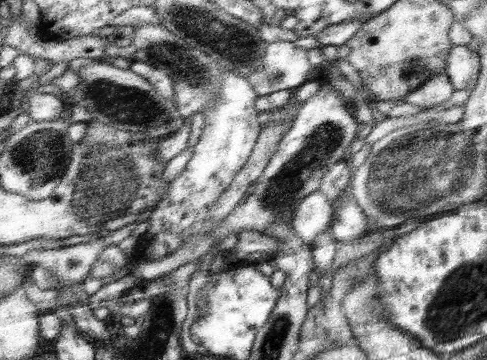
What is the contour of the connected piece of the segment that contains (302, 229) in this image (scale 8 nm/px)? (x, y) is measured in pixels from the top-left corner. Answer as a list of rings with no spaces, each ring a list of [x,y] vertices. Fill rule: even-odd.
[[[319,189],[302,197],[302,200],[299,207],[294,208],[289,221],[303,243],[310,245],[323,232],[329,230],[334,219],[334,208],[332,202]]]

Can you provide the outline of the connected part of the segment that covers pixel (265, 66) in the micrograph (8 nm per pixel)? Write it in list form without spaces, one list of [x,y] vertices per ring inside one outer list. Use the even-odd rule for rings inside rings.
[[[270,42],[262,60],[262,67],[247,79],[258,96],[272,92],[295,90],[302,86],[312,74],[308,62],[308,49],[300,48],[295,42]]]

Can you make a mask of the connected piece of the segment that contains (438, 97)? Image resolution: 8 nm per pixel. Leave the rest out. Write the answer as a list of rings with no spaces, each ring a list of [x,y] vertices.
[[[438,73],[428,78],[415,91],[406,95],[404,101],[410,102],[417,108],[430,109],[450,100],[454,91],[454,85],[450,82],[448,75]]]

